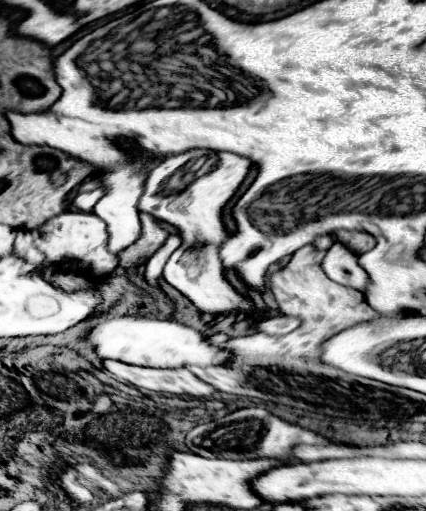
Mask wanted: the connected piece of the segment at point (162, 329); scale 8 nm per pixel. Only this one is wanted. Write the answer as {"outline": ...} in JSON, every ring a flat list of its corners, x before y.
{"outline":[[122,315,122,317,112,317,102,323,98,323,90,333,88,333,88,343,96,349,98,357,102,359,118,359,134,365,146,365,146,367,184,367,184,365,214,365,214,363,226,363,228,351,218,351,212,349,206,341,204,335,198,333,192,327,186,327,178,321,172,319,150,319,150,317,134,317,134,315]]}

